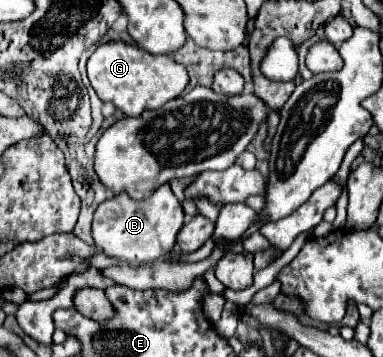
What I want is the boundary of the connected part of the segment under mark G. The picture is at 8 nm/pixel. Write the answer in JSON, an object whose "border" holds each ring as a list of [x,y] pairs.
{"border":[[[106,42],[88,58],[88,80],[102,102],[112,102],[126,116],[138,118],[144,110],[156,110],[180,96],[188,84],[188,72],[172,56],[152,56],[126,42]]]}

